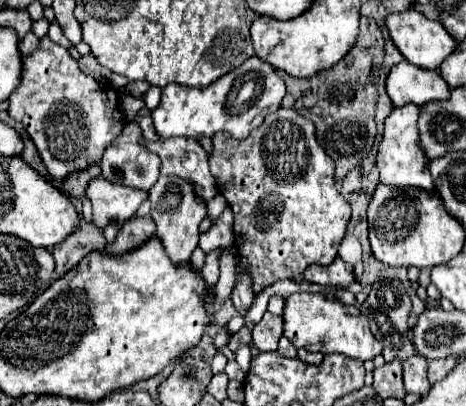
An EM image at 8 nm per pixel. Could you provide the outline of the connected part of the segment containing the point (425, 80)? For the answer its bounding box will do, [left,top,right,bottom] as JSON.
[387,61,449,107]

